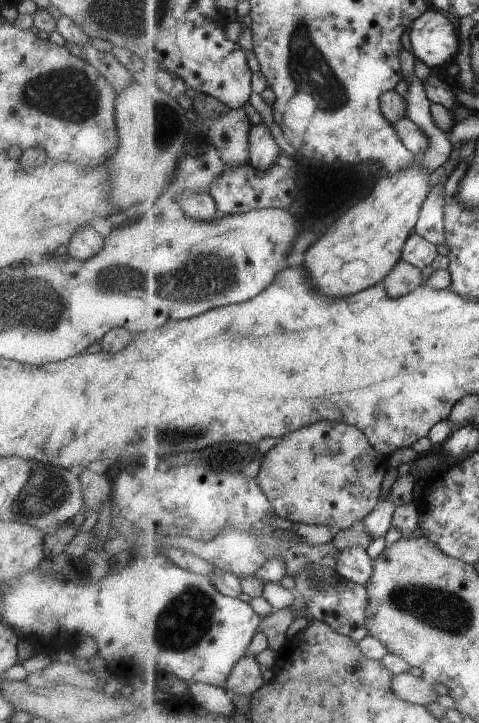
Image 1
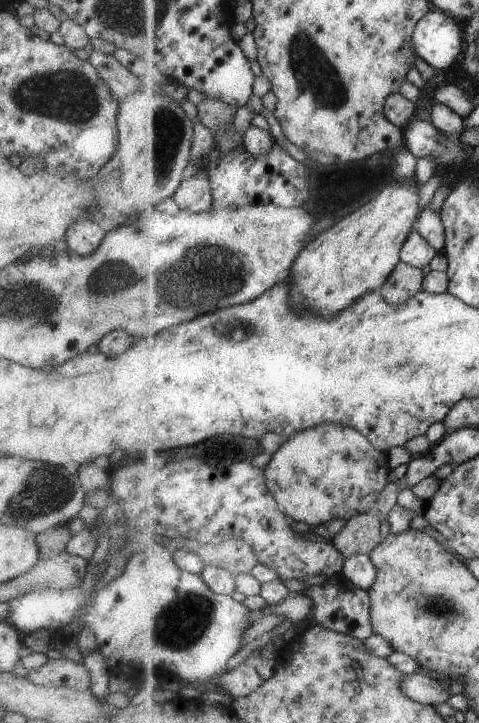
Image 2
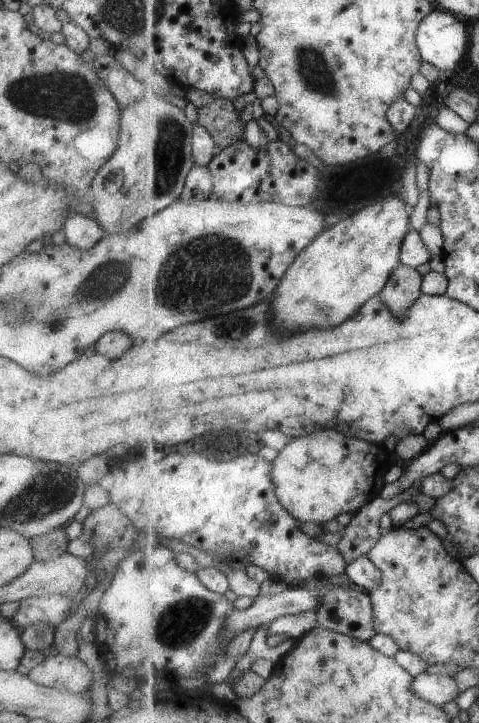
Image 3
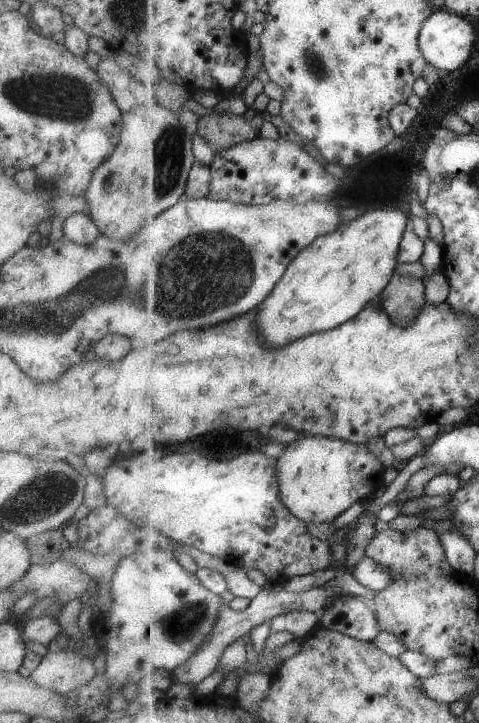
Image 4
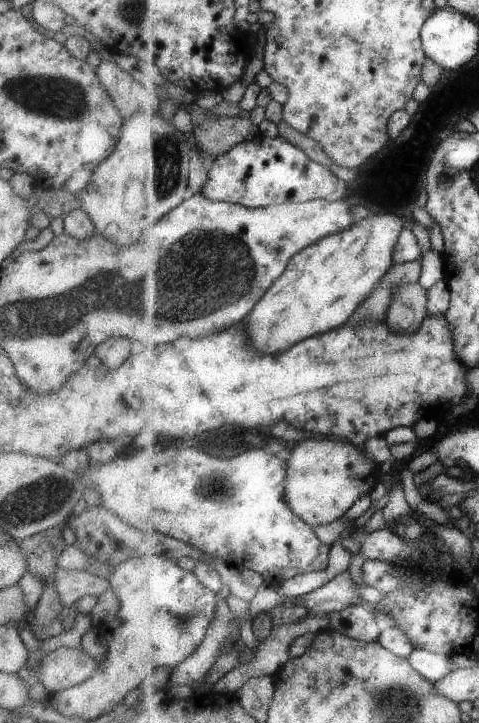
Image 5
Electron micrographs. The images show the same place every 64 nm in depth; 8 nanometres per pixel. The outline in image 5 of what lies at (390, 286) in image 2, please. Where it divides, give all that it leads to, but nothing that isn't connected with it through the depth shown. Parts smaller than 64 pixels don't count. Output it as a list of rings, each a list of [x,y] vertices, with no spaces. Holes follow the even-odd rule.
[[[420,282],[395,288],[391,310],[385,322],[393,332],[413,334],[421,328],[428,313],[428,290]]]

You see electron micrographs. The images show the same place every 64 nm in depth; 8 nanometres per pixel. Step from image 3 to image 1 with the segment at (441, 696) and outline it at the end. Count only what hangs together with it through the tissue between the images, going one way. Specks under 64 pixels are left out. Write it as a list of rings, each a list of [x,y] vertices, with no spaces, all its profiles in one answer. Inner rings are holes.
[[[409,673],[391,676],[391,690],[397,698],[411,704],[430,704],[439,696],[433,689],[433,682],[424,677],[415,677]]]

